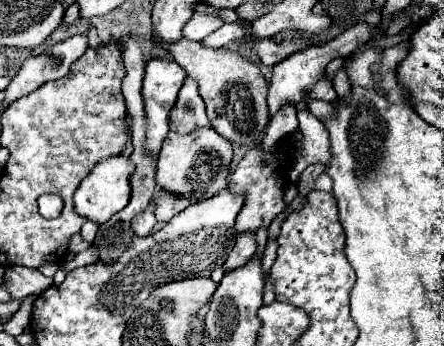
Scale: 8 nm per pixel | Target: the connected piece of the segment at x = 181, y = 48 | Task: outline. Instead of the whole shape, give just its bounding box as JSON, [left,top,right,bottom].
[167,39,269,147]

